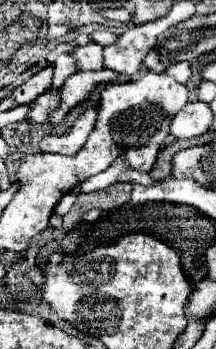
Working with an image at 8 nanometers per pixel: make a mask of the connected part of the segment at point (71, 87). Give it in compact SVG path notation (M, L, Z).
M85 70L85 72L75 72L73 76L67 78L67 82L61 88L61 108L51 114L49 122L51 124L61 124L65 120L65 116L69 114L71 108L75 108L79 102L87 100L91 96L91 92L99 86L99 84L107 84L113 82L119 74L115 70Z

